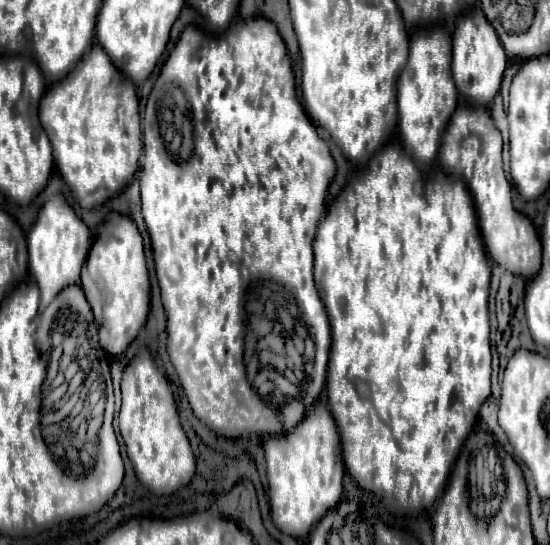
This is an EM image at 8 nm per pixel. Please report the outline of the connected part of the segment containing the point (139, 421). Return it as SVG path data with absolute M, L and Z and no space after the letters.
M141 348L135 360L125 368L121 392L123 404L119 410L119 428L139 482L157 496L169 496L187 486L195 476L195 454L181 428L167 378L145 348Z

